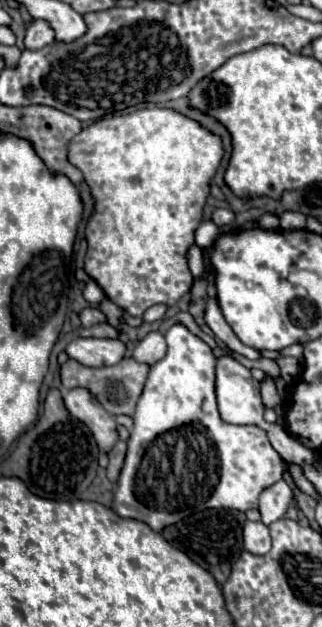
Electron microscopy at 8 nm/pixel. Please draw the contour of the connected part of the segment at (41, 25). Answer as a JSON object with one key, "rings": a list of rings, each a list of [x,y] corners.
{"rings":[[[34,20],[26,32],[24,44],[28,50],[40,50],[42,46],[48,46],[56,40],[56,34],[52,30],[52,26],[48,26],[48,22],[44,20]]]}

